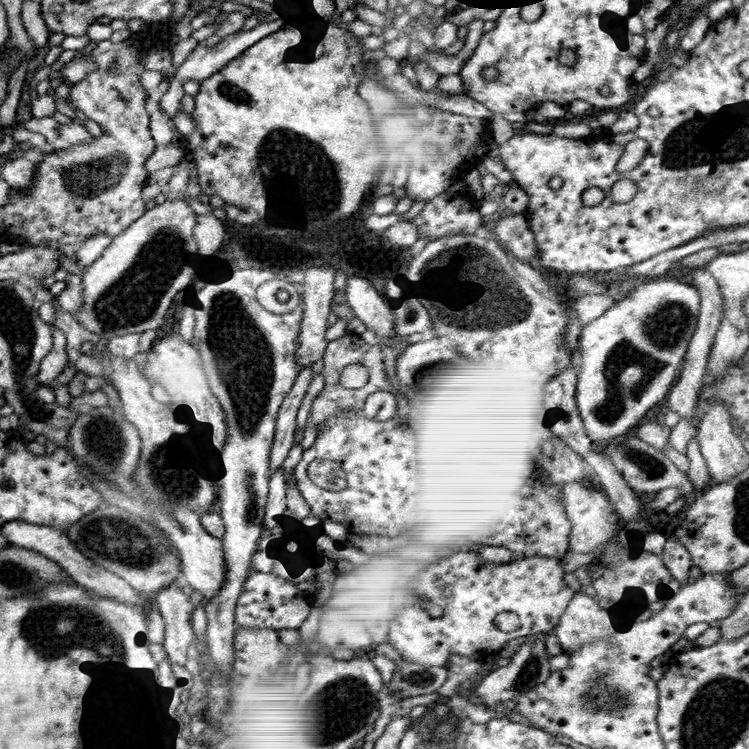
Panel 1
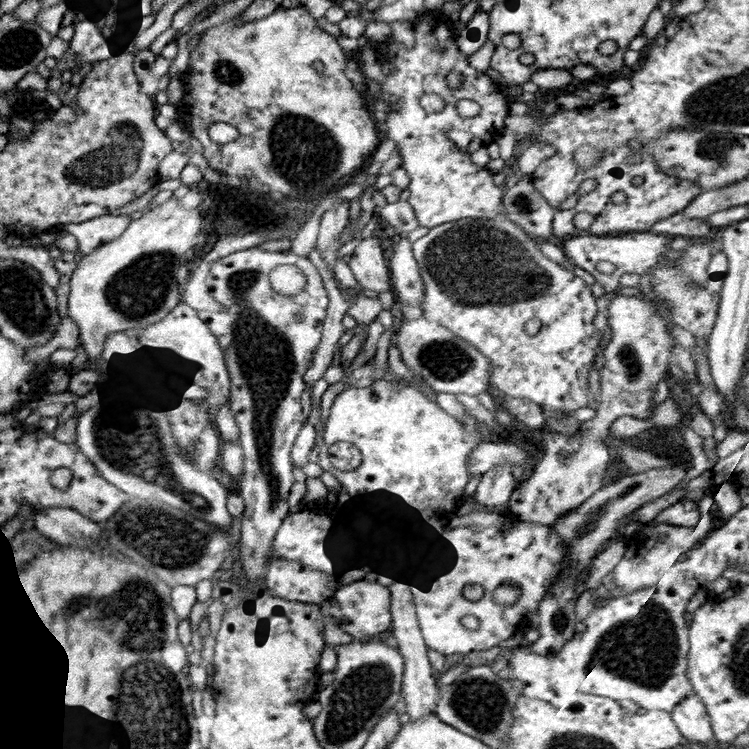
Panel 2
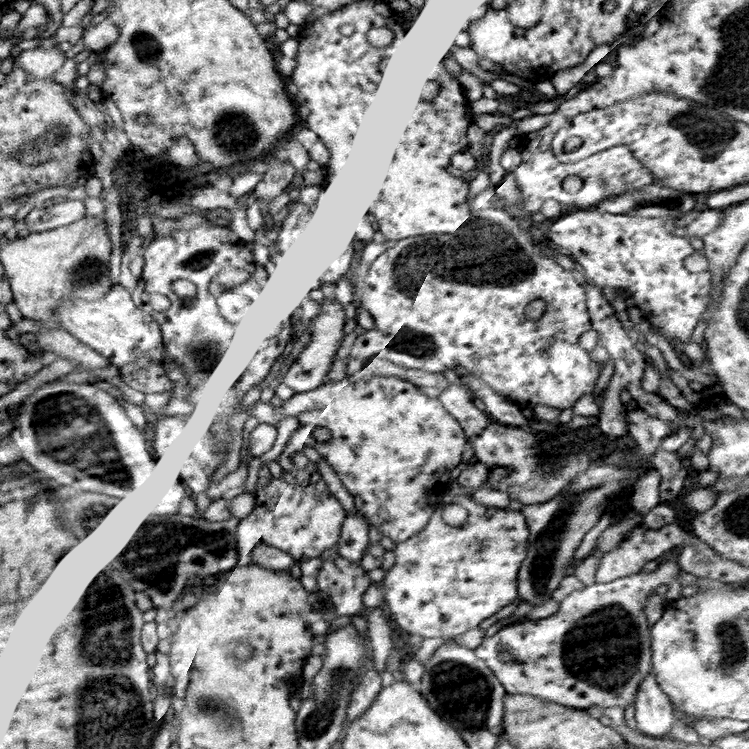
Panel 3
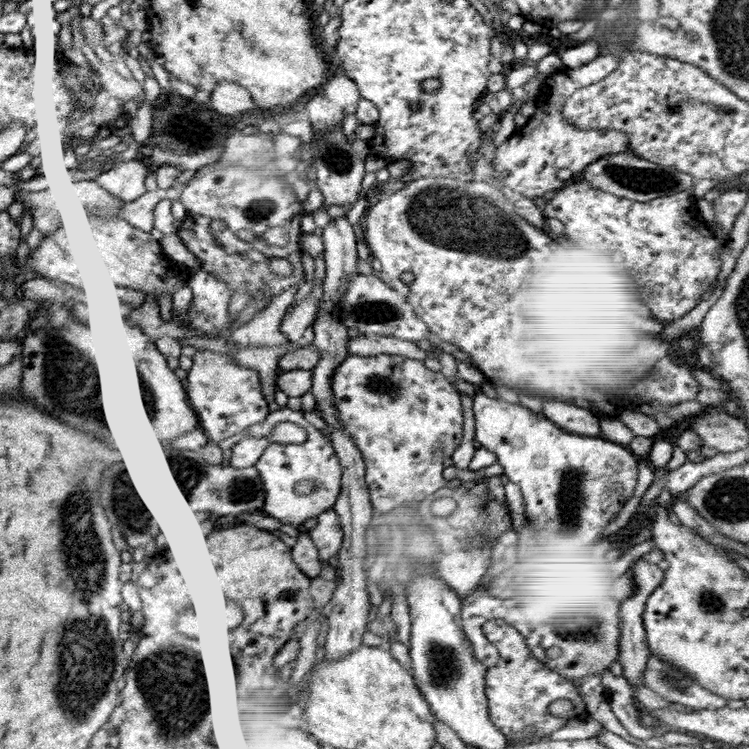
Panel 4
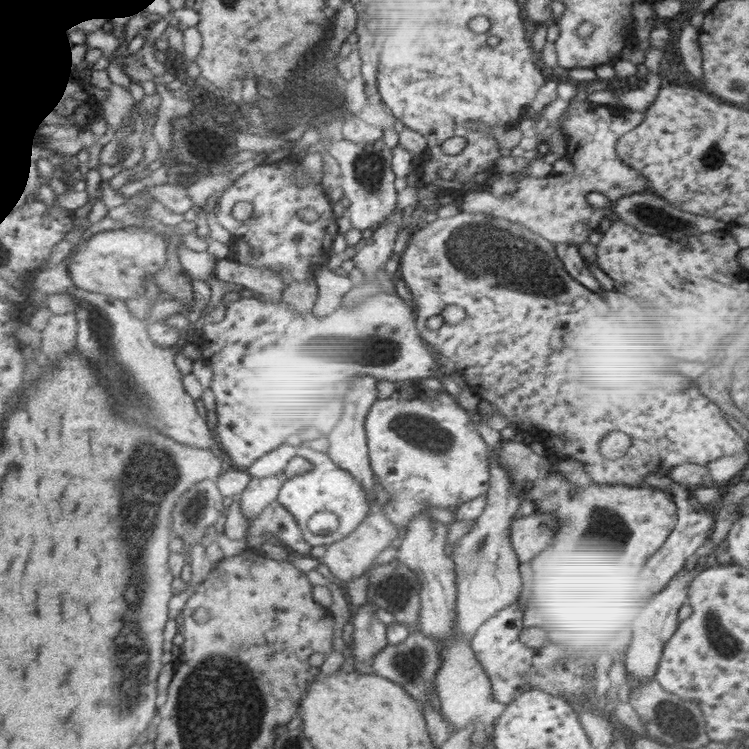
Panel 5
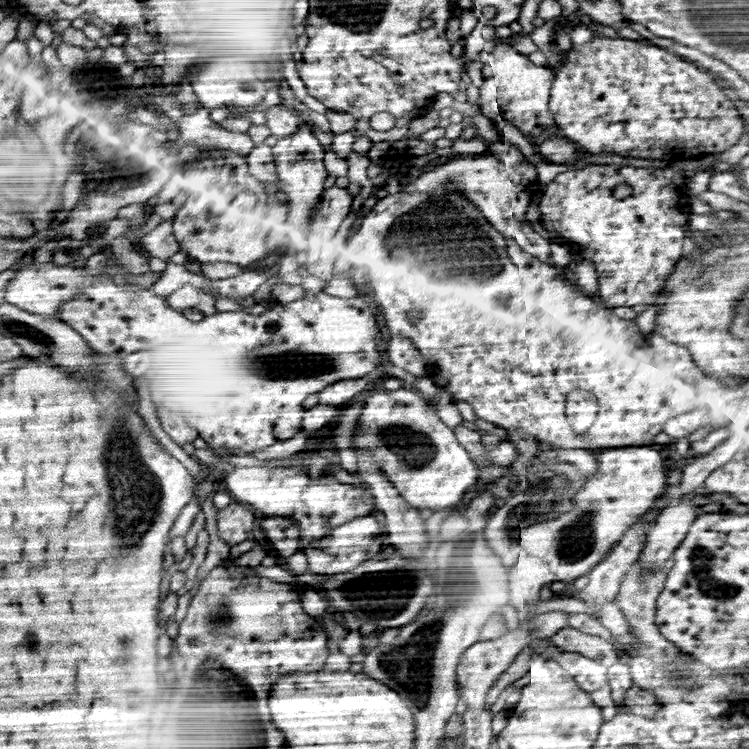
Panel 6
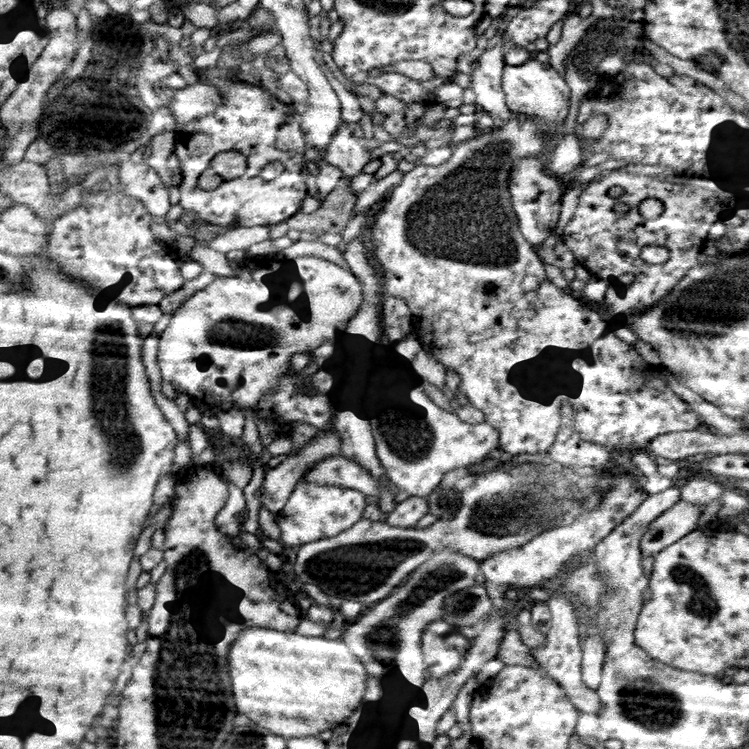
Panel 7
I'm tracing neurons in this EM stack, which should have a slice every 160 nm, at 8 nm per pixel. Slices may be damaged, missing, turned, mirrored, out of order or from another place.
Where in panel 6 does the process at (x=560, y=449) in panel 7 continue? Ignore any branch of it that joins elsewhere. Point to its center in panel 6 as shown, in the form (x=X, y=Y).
(x=581, y=408)

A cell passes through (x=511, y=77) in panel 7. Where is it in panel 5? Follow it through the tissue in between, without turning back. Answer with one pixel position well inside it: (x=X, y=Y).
(x=556, y=208)

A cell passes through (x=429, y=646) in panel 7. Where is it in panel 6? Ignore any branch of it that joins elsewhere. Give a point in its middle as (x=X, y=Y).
(x=481, y=665)

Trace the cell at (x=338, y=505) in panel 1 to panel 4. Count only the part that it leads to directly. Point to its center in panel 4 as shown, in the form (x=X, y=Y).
(x=406, y=418)

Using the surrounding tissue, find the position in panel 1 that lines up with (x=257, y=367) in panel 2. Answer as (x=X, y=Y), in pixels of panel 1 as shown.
(x=241, y=382)

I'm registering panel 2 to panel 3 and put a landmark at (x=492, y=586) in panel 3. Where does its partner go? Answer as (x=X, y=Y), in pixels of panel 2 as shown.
(x=512, y=599)

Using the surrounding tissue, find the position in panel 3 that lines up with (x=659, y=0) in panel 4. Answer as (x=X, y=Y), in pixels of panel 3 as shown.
(x=660, y=20)

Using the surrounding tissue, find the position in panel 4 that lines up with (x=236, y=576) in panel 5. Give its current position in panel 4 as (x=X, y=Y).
(x=216, y=543)

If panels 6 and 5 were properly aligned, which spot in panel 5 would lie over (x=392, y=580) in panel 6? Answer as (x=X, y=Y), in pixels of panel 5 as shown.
(x=402, y=574)

